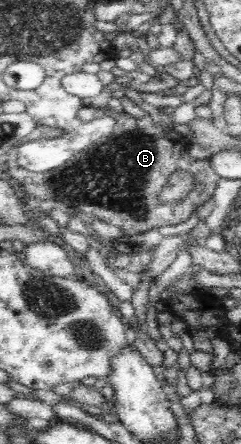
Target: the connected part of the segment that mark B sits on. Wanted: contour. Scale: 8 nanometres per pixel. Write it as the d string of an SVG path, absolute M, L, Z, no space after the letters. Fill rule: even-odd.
M83 105L79 108L79 126L63 130L63 134L54 137L56 128L37 126L35 130L20 143L18 148L18 165L30 171L23 185L27 186L31 203L53 199L65 203L68 207L84 212L100 221L123 229L123 236L135 236L160 226L182 226L194 214L198 213L203 204L214 198L220 180L219 174L211 167L210 160L197 160L188 155L188 150L177 140L171 140L173 132L168 132L167 126L157 126L151 116L145 113L140 117L131 116L125 111L112 110L109 105L105 108L94 108ZM176 171L190 172L200 183L200 188L191 196L191 200L184 201L181 205L161 205L159 194L167 184L169 176Z

